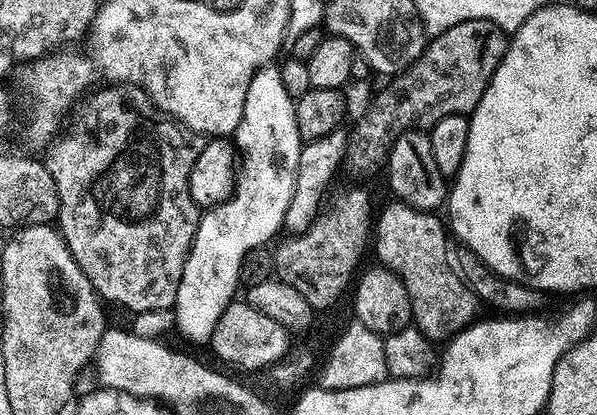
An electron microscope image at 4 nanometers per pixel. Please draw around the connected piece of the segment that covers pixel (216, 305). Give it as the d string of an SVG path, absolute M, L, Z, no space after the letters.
M270 62L258 68L249 82L249 90L245 90L241 120L233 134L238 160L235 187L227 200L200 215L199 229L185 258L181 286L177 286L173 305L175 328L185 339L203 345L210 341L217 322L221 322L221 314L225 314L236 297L235 288L240 287L241 258L249 250L270 245L280 235L293 198L297 162L304 143L297 130L295 100L281 82L279 64Z

